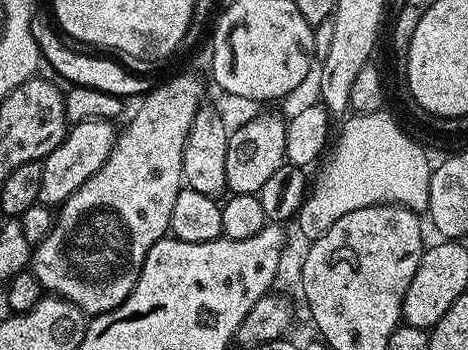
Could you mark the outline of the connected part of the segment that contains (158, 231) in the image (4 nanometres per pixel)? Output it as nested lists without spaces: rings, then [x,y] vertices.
[[[173,78],[170,82],[163,83],[162,86],[161,83],[154,85],[153,89],[140,99],[140,102],[141,107],[138,108],[137,115],[126,124],[122,134],[120,131],[116,135],[114,148],[107,156],[103,168],[99,168],[99,172],[95,172],[95,176],[91,176],[91,180],[84,182],[67,201],[61,203],[47,236],[43,236],[43,240],[32,247],[31,269],[33,275],[39,280],[42,291],[59,298],[65,298],[71,304],[75,304],[87,316],[106,314],[119,308],[119,304],[123,304],[123,300],[127,300],[127,296],[135,288],[135,284],[139,280],[139,272],[143,268],[143,260],[147,260],[147,252],[151,252],[151,248],[160,238],[169,234],[171,210],[175,208],[175,198],[183,189],[183,148],[189,139],[191,124],[203,105],[201,82],[197,78]]]

